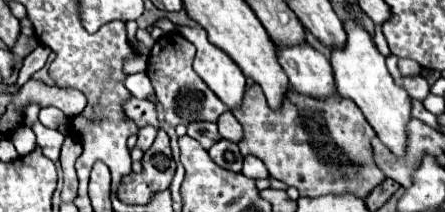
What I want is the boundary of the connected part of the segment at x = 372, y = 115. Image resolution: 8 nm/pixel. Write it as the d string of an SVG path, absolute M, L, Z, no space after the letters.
M351 19L343 21L343 27L347 33L347 43L341 49L333 49L329 59L337 93L355 101L369 125L375 129L377 137L389 147L393 155L405 157L405 125L411 113L411 97L403 91L403 87L395 85L391 73L387 71L385 57L377 51L371 35Z

